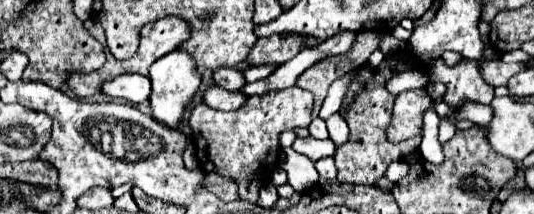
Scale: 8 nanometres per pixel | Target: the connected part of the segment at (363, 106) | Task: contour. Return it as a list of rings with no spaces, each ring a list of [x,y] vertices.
[[[400,49],[400,51],[396,51],[392,65],[380,65],[378,75],[376,75],[376,69],[370,67],[370,63],[354,67],[350,71],[354,75],[354,79],[350,81],[346,97],[342,101],[342,107],[338,111],[338,115],[344,117],[350,127],[350,137],[344,145],[336,147],[336,153],[334,153],[334,161],[338,167],[336,179],[340,183],[374,185],[380,177],[384,177],[384,173],[392,161],[404,161],[410,153],[418,151],[420,141],[422,141],[422,133],[420,133],[420,137],[412,137],[402,143],[386,141],[386,129],[392,121],[392,107],[396,101],[396,95],[392,95],[386,89],[386,83],[390,81],[392,75],[398,75],[404,71],[418,71],[418,69],[422,69],[418,57],[408,49]]]

